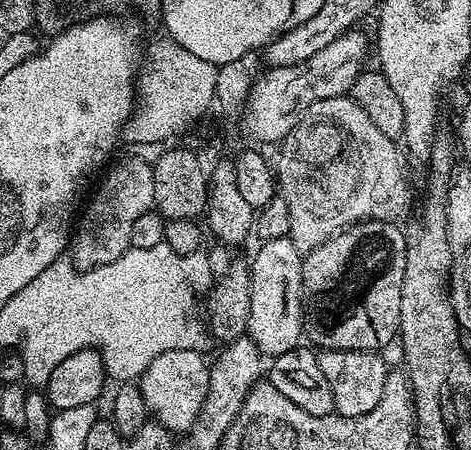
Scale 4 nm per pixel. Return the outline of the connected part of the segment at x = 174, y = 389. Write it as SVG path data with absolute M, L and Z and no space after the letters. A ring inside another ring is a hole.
M171 349L159 353L141 374L139 398L146 412L154 411L156 422L174 433L187 433L203 409L209 388L209 363L201 351Z

